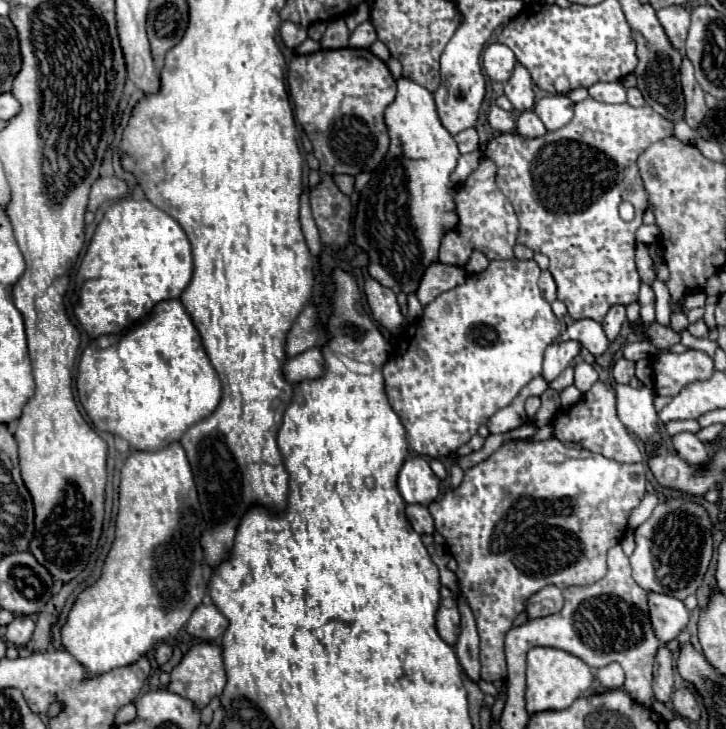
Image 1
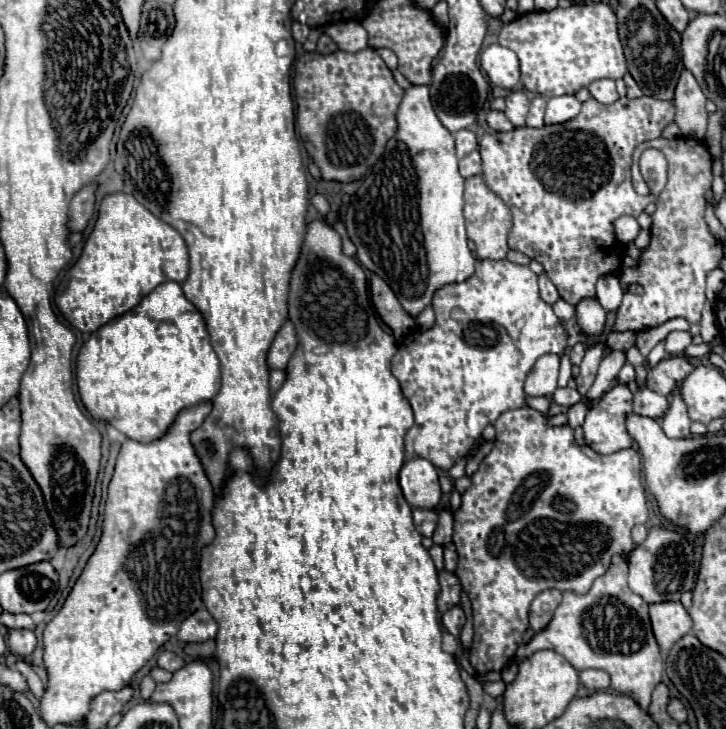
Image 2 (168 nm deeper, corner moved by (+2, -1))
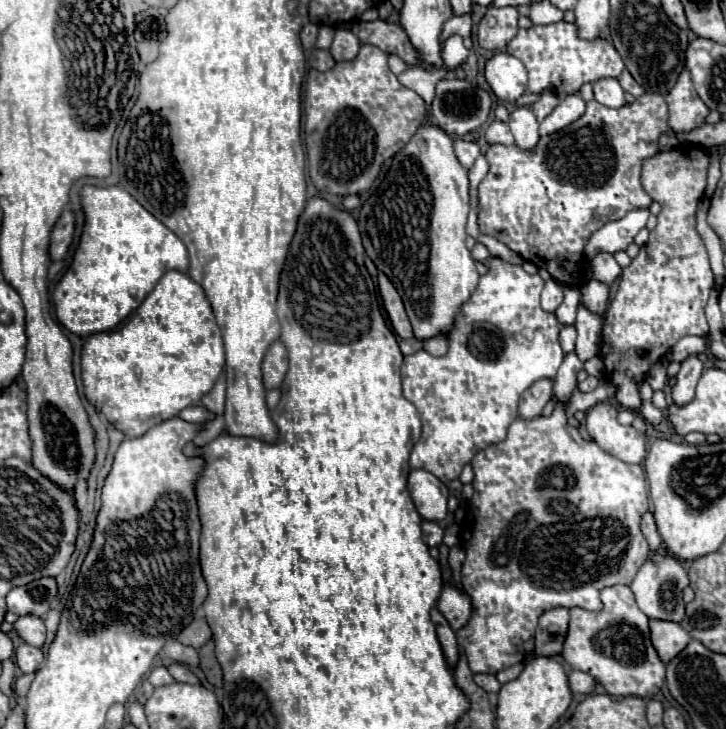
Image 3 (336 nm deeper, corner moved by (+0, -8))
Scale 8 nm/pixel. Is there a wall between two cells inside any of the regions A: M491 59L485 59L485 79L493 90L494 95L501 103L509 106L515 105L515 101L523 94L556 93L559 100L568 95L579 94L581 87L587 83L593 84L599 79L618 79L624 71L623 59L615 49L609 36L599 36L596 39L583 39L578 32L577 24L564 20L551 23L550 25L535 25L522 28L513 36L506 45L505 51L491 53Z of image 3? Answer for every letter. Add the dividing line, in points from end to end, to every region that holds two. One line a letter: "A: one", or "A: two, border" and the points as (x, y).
A: two, border (504, 51), (512, 54), (526, 70), (527, 92)

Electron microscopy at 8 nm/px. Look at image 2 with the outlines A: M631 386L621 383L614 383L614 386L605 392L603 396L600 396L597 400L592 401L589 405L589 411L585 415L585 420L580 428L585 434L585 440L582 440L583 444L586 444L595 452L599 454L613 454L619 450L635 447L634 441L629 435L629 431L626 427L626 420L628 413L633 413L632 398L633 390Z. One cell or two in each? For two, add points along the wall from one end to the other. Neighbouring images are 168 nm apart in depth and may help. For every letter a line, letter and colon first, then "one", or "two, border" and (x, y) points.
A: one

